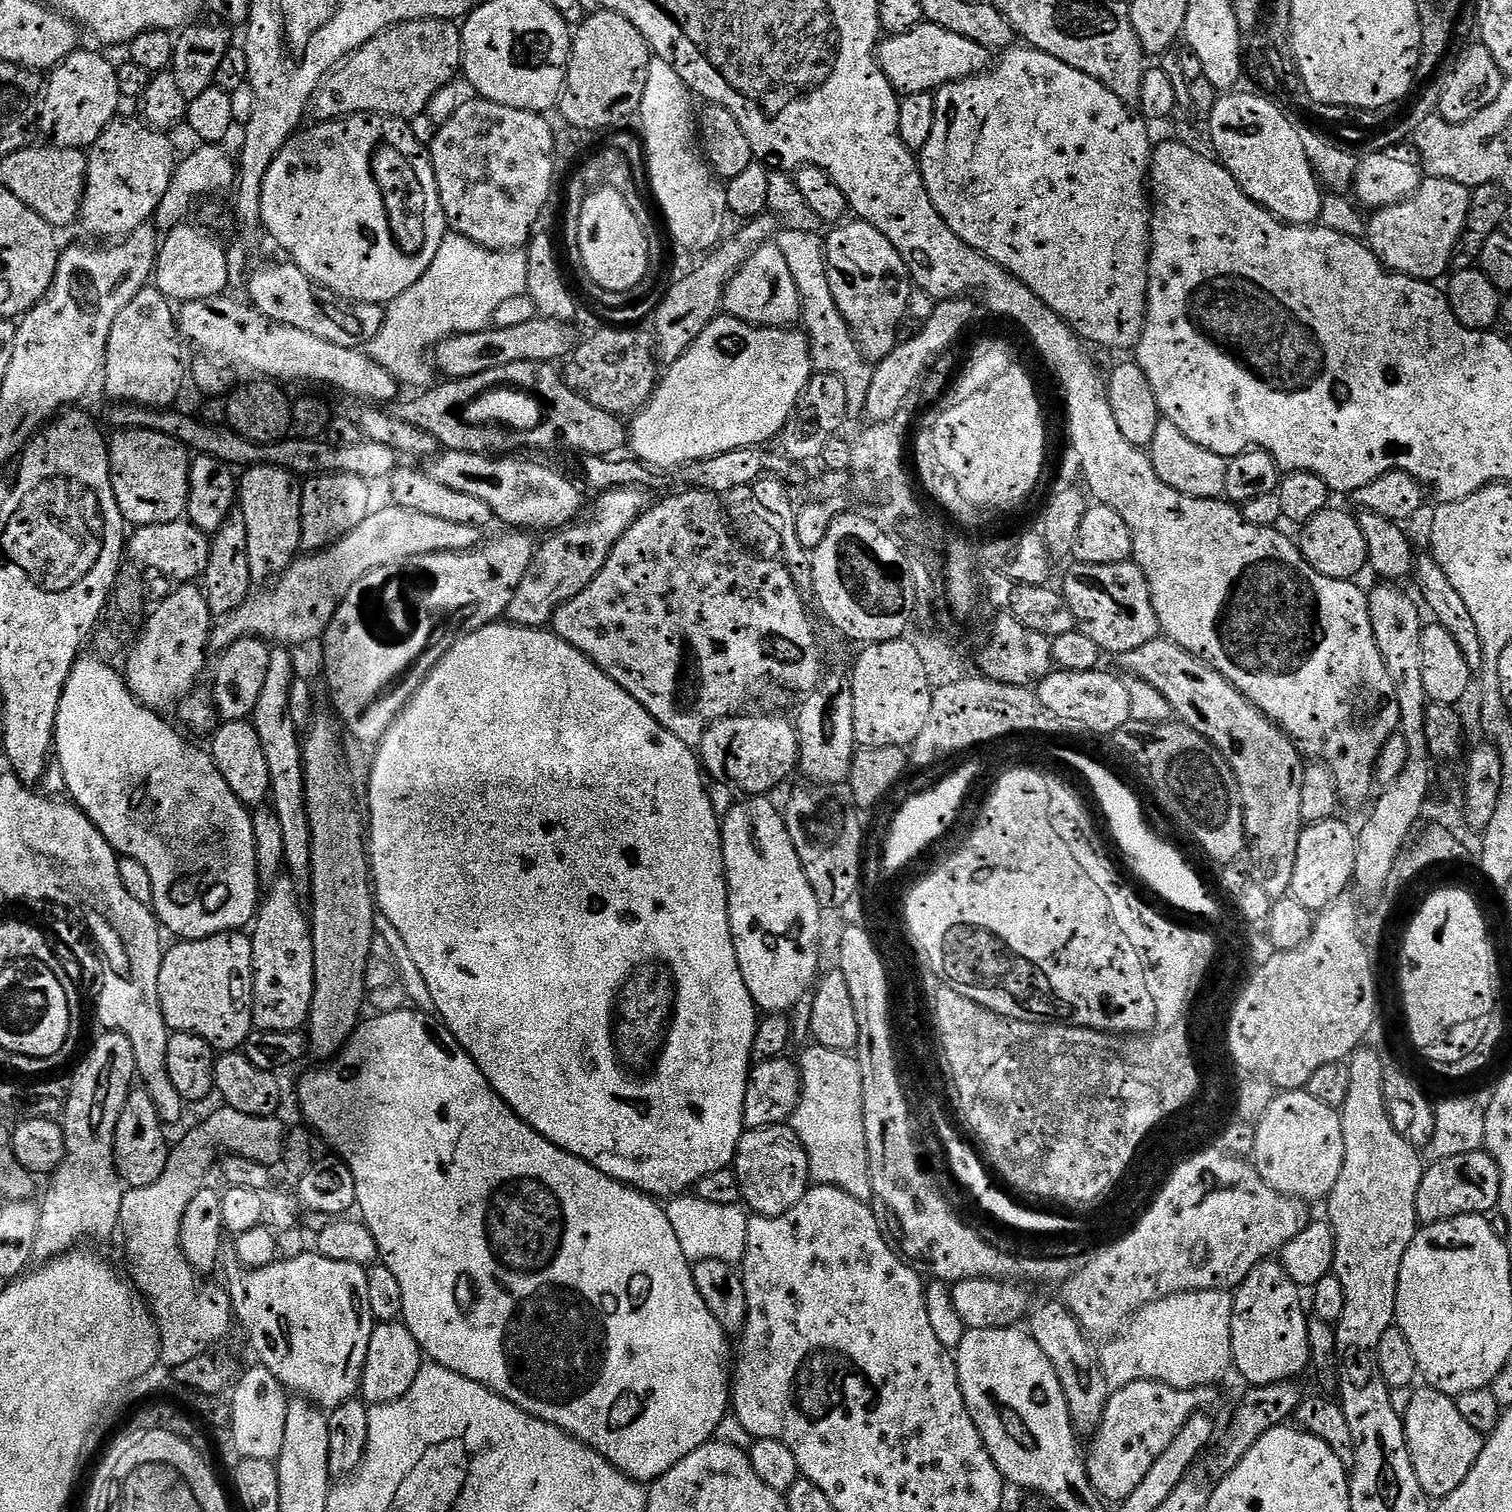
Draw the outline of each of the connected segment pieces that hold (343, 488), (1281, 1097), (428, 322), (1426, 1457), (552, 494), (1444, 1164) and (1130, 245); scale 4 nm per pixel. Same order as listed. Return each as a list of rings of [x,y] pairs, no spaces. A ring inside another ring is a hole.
[[[324,474],[318,477],[311,477],[303,484],[302,492],[302,518],[300,517],[299,545],[306,552],[316,552],[328,545],[338,542],[339,538],[349,532],[353,532],[370,516],[372,506],[368,504],[369,494],[366,492],[365,485],[356,485],[356,480],[350,475],[343,474]]]
[[[1306,1090],[1281,1091],[1276,1094],[1261,1120],[1254,1125],[1256,1137],[1250,1160],[1256,1165],[1256,1173],[1275,1192],[1297,1202],[1323,1201],[1331,1194],[1335,1182],[1338,1181],[1339,1171],[1342,1170],[1343,1132],[1340,1120],[1341,1113],[1337,1109],[1323,1105]]]
[[[449,234],[442,242],[441,249],[438,250],[434,262],[426,270],[418,283],[410,290],[406,290],[399,298],[387,305],[384,323],[380,327],[380,332],[371,337],[366,351],[372,359],[376,360],[387,372],[401,385],[424,384],[434,376],[433,369],[424,365],[424,360],[420,355],[424,348],[431,349],[440,343],[455,337],[462,332],[482,332],[493,323],[492,315],[503,306],[507,300],[512,300],[515,296],[524,296],[527,286],[527,268],[529,253],[524,250],[514,252],[492,252],[488,248],[478,247],[465,240],[462,236]]]
[[[1423,1390],[1412,1400],[1404,1416],[1404,1429],[1408,1435],[1408,1448],[1412,1451],[1412,1465],[1418,1474],[1418,1482],[1424,1487],[1424,1493],[1430,1498],[1447,1498],[1458,1491],[1462,1482],[1474,1471],[1480,1454],[1484,1450],[1485,1437],[1476,1431],[1471,1419],[1463,1416],[1457,1401],[1435,1390]]]
[[[444,450],[427,465],[429,468],[426,468],[426,472],[434,482],[478,502],[486,502],[497,521],[505,520],[512,524],[508,526],[516,530],[548,534],[571,525],[576,520],[575,516],[581,515],[580,492],[562,473],[544,464],[531,464],[528,460],[500,459],[504,458],[489,458],[478,452]]]
[[[1479,1150],[1460,1155],[1445,1155],[1432,1169],[1420,1177],[1420,1189],[1416,1195],[1416,1218],[1421,1225],[1436,1224],[1439,1220],[1453,1220],[1456,1216],[1478,1216],[1488,1214],[1499,1205],[1500,1198],[1500,1165],[1487,1151]]]
[[[1013,46],[1003,53],[1004,61],[996,69],[957,83],[952,104],[952,121],[948,124],[948,137],[944,140],[944,168],[927,181],[928,193],[954,234],[986,258],[1002,266],[1014,279],[1022,281],[1050,310],[1065,320],[1072,331],[1089,345],[1101,344],[1104,348],[1132,348],[1140,342],[1144,332],[1146,305],[1148,303],[1148,257],[1150,255],[1150,208],[1146,203],[1146,177],[1154,151],[1153,141],[1148,141],[1148,128],[1143,115],[1131,112],[1127,103],[1116,97],[1105,84],[1096,81],[1074,66],[1066,66],[1058,58],[1031,46]]]

